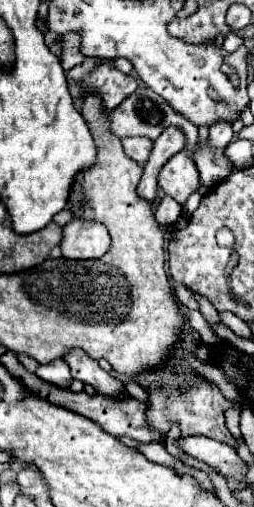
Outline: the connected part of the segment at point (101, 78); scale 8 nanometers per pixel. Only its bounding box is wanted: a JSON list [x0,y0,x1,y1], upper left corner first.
[81,60,137,110]

